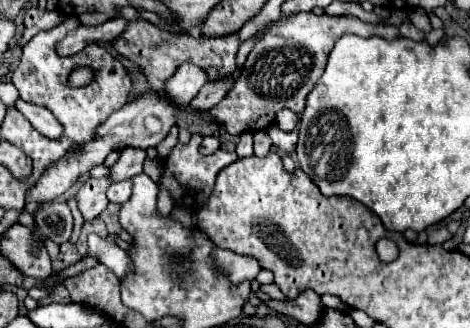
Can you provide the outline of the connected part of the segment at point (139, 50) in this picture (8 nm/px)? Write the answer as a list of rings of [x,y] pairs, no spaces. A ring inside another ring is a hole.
[[[135,19],[135,21],[129,21],[129,25],[125,27],[125,33],[121,33],[121,37],[117,37],[117,41],[111,41],[111,45],[119,55],[123,55],[125,59],[129,59],[137,67],[141,67],[151,89],[163,91],[165,81],[177,71],[177,67],[181,63],[199,65],[209,75],[209,81],[217,81],[225,75],[231,75],[237,67],[235,57],[237,57],[237,49],[239,49],[239,35],[235,33],[235,35],[215,37],[215,39],[207,39],[207,37],[195,39],[191,35],[185,37],[183,33],[161,31],[145,19]]]

